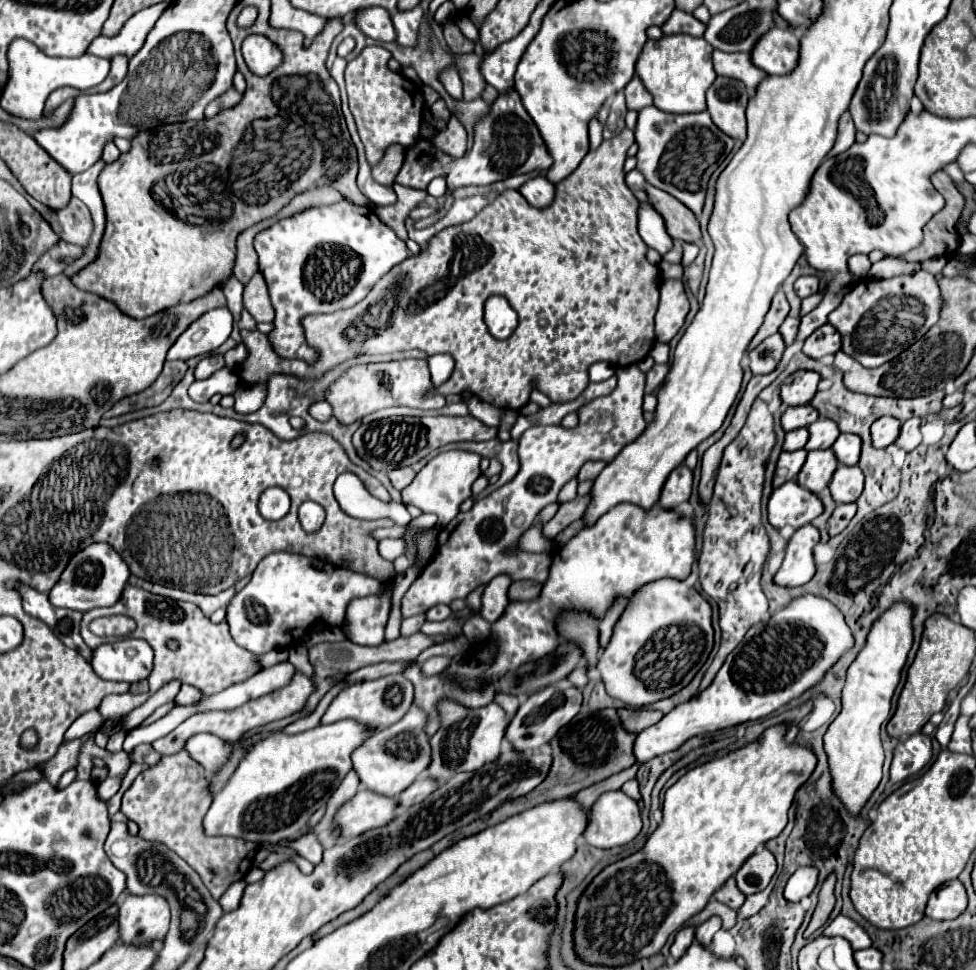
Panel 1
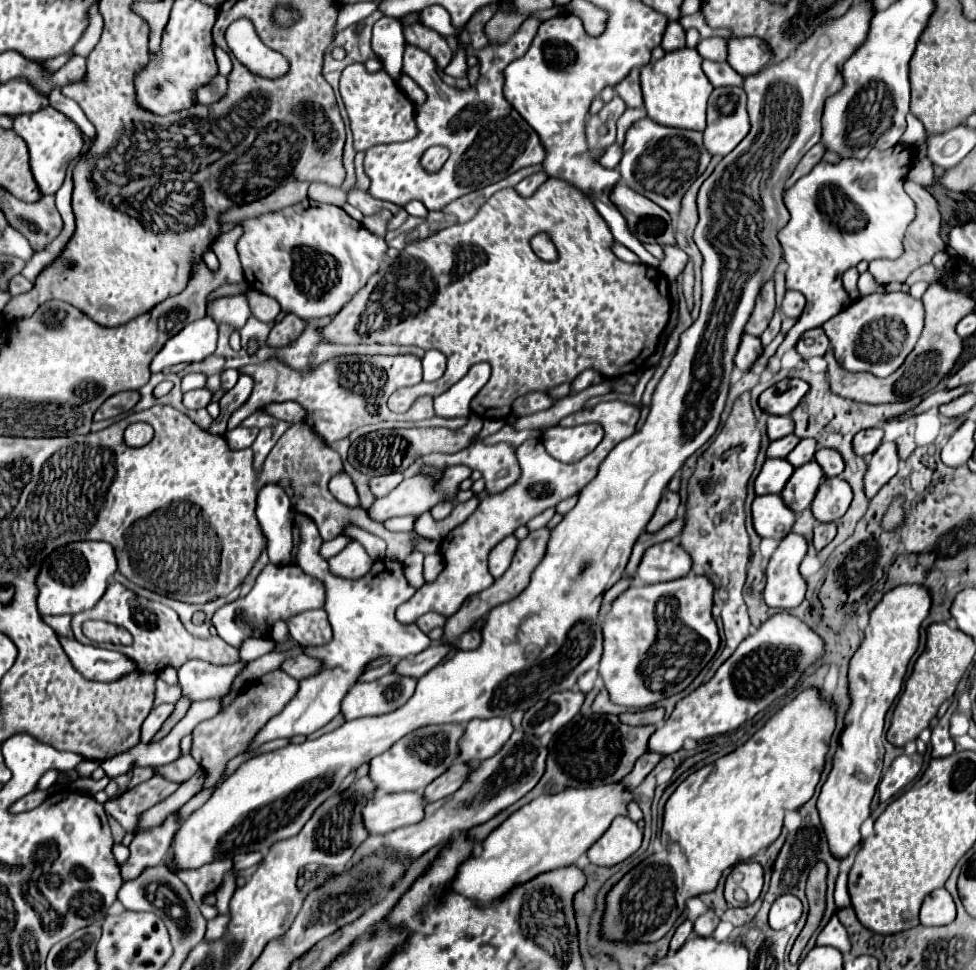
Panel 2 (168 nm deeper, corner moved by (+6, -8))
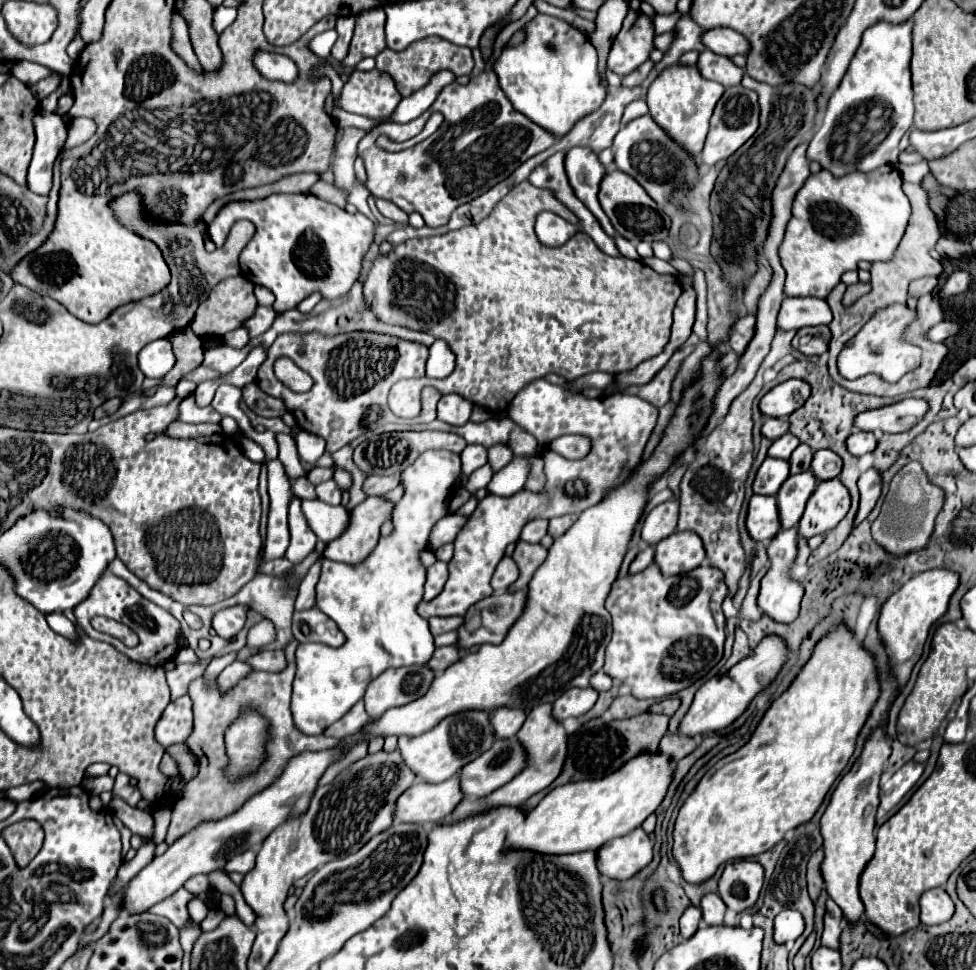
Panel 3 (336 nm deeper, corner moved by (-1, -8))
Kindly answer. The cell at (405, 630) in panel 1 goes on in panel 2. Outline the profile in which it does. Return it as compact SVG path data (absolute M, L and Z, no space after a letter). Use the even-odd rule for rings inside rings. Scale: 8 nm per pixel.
M436 612L425 613L423 617L419 617L417 627L423 627L423 633L429 633L433 627L443 627L445 625L445 617Z

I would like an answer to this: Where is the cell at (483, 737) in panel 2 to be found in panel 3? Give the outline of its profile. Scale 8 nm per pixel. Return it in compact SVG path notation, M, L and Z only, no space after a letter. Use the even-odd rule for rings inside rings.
M500 707L500 709L492 709L490 717L492 717L492 727L496 729L498 737L514 737L520 731L520 725L524 723L526 713L522 709Z

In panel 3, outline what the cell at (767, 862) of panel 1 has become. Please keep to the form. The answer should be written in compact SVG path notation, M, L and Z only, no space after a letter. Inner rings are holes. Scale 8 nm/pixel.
M740 859L728 863L718 881L718 893L726 907L734 911L744 911L752 907L760 895L764 881L764 869L756 861Z

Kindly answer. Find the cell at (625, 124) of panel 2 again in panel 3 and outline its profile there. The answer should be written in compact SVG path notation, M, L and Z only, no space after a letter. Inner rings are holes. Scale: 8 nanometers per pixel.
M636 99L636 101L632 101L632 103L628 103L626 105L626 109L624 109L624 115L622 117L626 117L626 121L630 119L636 119L638 115L644 115L644 113L648 113L648 107L646 107L646 99Z

